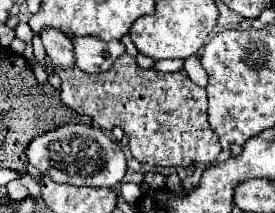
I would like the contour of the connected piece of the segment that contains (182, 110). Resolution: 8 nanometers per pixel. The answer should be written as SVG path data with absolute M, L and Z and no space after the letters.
M128 53L120 55L110 71L90 75L76 67L56 67L46 55L46 65L54 69L60 79L60 99L74 113L88 115L102 131L122 127L130 139L130 151L136 161L160 167L190 167L210 165L220 149L216 133L208 125L206 91L190 81L182 71L158 73L154 69L140 69Z

